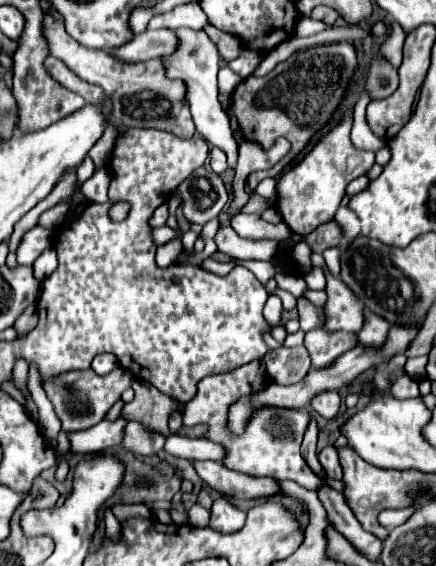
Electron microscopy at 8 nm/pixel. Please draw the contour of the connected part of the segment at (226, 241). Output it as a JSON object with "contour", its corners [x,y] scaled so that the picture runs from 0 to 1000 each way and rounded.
{"contour":[[[502,399],[489,424],[507,449],[544,459],[626,459],[626,449],[638,443],[635,426],[553,420],[530,399]]]}

